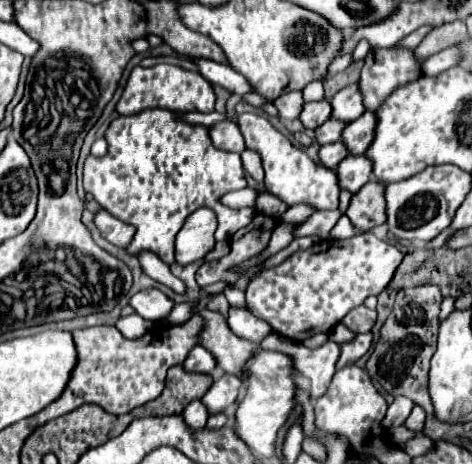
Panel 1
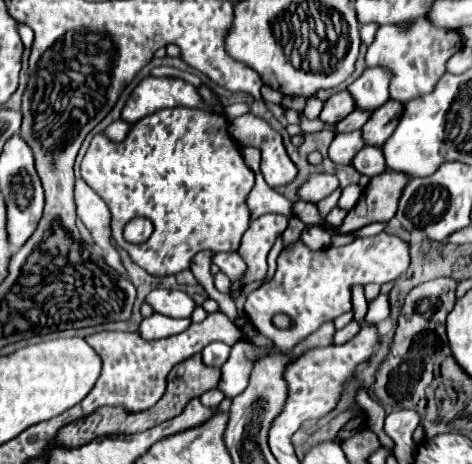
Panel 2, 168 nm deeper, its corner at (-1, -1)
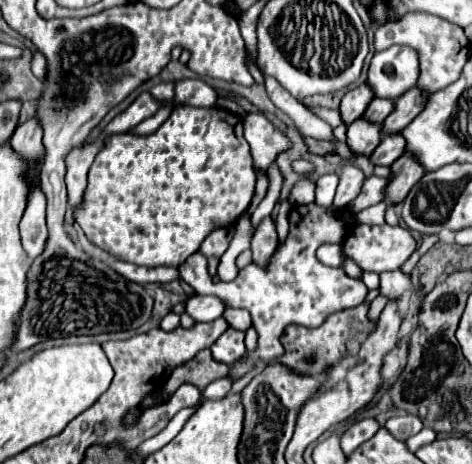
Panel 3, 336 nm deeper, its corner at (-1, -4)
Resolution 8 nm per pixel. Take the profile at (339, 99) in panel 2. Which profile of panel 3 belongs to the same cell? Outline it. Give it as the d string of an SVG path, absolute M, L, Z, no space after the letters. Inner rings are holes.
M358 85L356 89L348 91L342 99L342 105L340 105L340 113L342 113L342 119L346 125L350 125L352 121L356 121L368 107L368 103L374 99L374 91L370 85Z

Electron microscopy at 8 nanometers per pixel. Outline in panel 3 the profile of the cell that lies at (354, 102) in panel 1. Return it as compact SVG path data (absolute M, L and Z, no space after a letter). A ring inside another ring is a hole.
M392 45L390 49L378 51L372 57L370 71L368 71L368 85L374 87L374 95L378 95L378 97L396 97L398 99L402 93L406 93L410 87L416 85L418 75L420 75L418 53L408 45Z

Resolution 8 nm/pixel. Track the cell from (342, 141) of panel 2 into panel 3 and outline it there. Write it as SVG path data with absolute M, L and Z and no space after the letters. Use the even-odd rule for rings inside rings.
M364 117L348 125L348 147L354 153L368 155L372 149L378 147L382 139L382 123L372 123Z

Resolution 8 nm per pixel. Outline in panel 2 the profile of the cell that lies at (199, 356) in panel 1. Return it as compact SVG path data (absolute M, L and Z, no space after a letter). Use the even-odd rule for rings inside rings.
M212 342L212 344L208 344L208 346L204 348L204 352L202 352L202 362L204 362L206 366L216 366L216 368L220 368L220 366L228 360L228 356L230 356L230 348L228 348L226 344Z

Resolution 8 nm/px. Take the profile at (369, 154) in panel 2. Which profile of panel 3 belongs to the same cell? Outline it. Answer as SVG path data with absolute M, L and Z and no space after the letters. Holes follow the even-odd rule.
M384 133L380 145L370 155L370 161L374 165L392 165L400 155L404 153L404 137L402 133Z

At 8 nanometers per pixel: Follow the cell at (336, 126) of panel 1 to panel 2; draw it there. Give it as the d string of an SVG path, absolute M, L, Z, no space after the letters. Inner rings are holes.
M354 110L354 112L350 112L346 118L342 118L340 122L336 122L336 134L360 130L360 128L366 124L368 116L370 116L370 112L364 112L364 110Z

